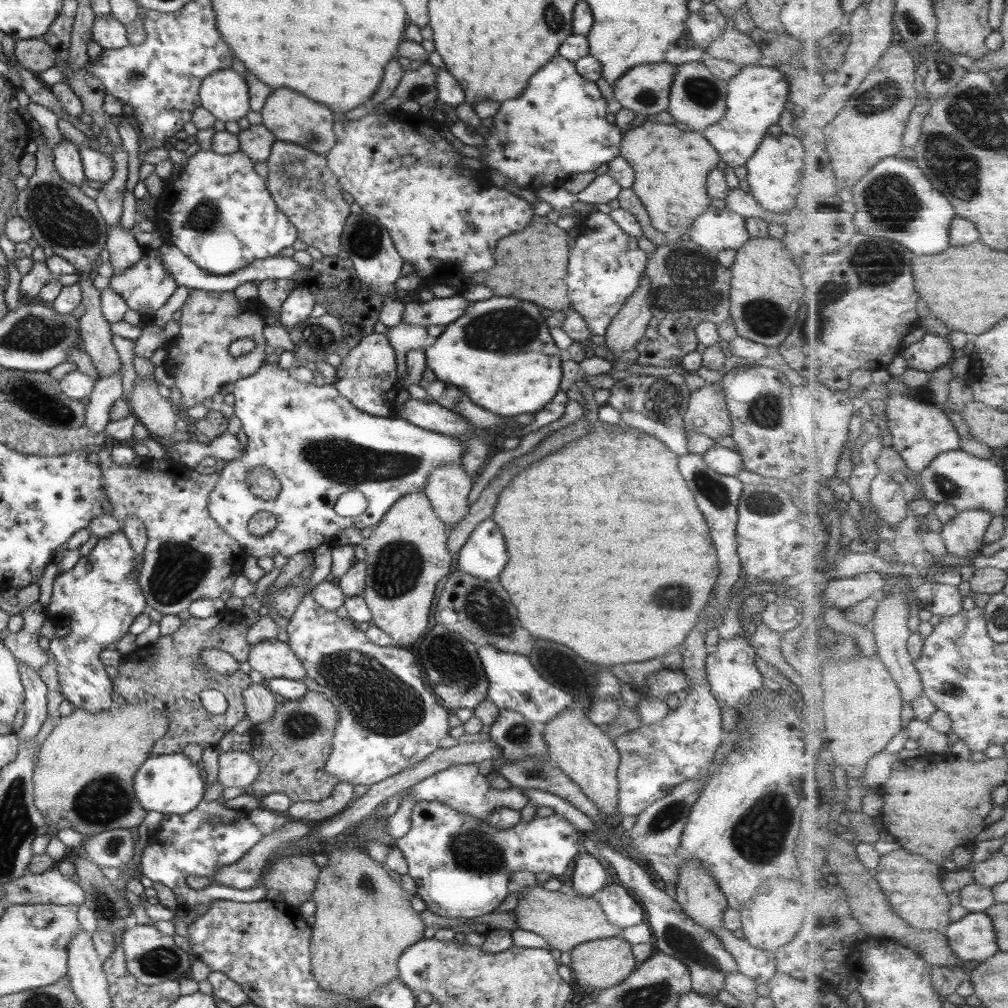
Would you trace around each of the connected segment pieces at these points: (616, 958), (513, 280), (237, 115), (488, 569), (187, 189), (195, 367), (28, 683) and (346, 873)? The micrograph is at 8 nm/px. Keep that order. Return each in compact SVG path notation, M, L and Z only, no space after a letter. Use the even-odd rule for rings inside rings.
M619 936L582 942L570 950L568 968L579 986L604 989L625 980L639 963L631 955L631 945Z
M532 216L523 230L509 234L497 242L497 248L493 254L495 266L493 270L489 270L493 272L493 276L487 272L481 272L477 274L481 276L477 278L477 284L487 286L495 296L513 296L517 300L527 300L552 311L566 310L570 308L570 302L563 280L566 276L569 251L567 236L563 229L559 229L557 224L551 223L545 217Z
M218 70L202 78L198 97L201 102L200 106L221 122L237 122L250 110L248 107L248 86L245 86L245 80L239 74L235 74L233 70Z
M482 520L459 549L457 570L482 581L495 578L507 562L501 532L493 520Z
M203 150L190 156L177 180L171 181L171 206L161 208L163 236L206 273L232 274L254 261L277 256L279 250L291 247L297 238L296 228L277 209L265 188L264 180L254 172L252 165L240 151L221 155Z
M190 289L183 306L180 308L181 316L177 320L179 333L175 338L167 342L164 347L166 351L165 360L162 362L164 370L173 376L174 386L179 390L180 404L183 410L200 404L205 398L219 393L220 387L224 384L231 385L238 378L245 378L252 375L265 360L265 339L261 335L263 324L258 323L257 319L251 319L246 312L247 301L236 300L232 292L213 292L206 290ZM237 338L249 338L255 344L253 349L238 357L232 357L227 352L231 342Z
M23 662L16 665L24 695L23 723L19 728L19 734L17 734L19 744L21 744L21 742L27 742L28 738L35 736L39 726L43 724L43 720L46 718L45 694L47 686L41 682L41 676L29 668L30 666L23 664Z
M335 848L320 868L311 900L315 905L308 944L310 971L322 990L340 994L348 1000L361 1000L378 986L398 978L396 962L403 950L423 939L424 925L417 911L411 909L410 896L393 883L386 868L357 848Z

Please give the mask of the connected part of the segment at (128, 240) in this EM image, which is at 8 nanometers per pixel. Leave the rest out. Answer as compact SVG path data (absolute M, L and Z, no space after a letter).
M119 224L108 231L105 249L113 273L121 273L141 258L142 247L133 238L134 230L121 229Z

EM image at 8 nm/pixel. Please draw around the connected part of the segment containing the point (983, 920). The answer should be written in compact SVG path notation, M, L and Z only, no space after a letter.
M971 912L944 929L948 943L961 960L982 963L999 953L996 927L986 912Z

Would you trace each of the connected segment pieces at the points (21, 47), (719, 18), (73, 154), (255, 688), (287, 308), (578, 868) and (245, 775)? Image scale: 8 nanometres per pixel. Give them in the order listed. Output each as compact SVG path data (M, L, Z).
M39 38L18 40L14 43L13 52L16 64L35 74L51 67L57 59L55 51Z
M711 2L705 3L697 12L689 12L684 25L691 40L702 48L703 52L707 44L715 40L726 29L725 17Z
M63 139L57 147L51 149L51 154L53 154L55 171L57 171L57 175L62 180L76 187L86 180L83 174L79 152L75 145Z
M264 683L257 685L249 684L249 687L243 690L242 698L245 714L252 725L261 724L269 720L278 704Z
M301 284L290 292L290 295L282 302L277 324L291 328L294 324L308 317L313 308L313 295Z
M580 850L575 859L573 874L568 881L575 896L587 899L608 883L609 873L606 873L601 860L595 859L585 850Z
M228 751L218 756L217 781L223 788L247 788L257 773L257 763L247 752Z

